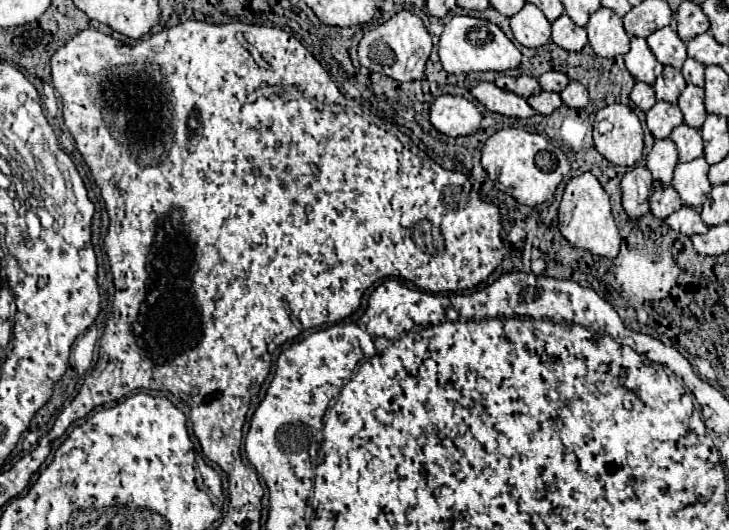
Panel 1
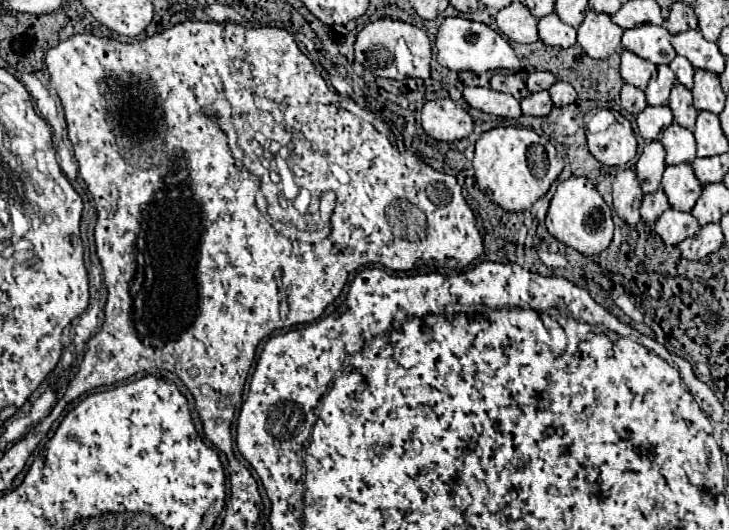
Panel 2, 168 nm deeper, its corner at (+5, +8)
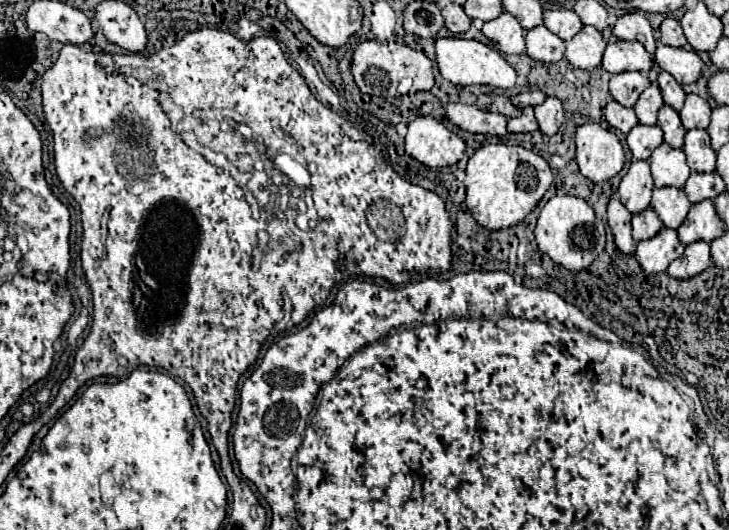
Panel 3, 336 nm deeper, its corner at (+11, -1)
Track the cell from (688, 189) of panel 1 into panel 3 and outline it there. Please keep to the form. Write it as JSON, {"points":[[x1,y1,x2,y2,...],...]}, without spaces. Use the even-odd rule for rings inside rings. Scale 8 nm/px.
{"points":[[655,188,651,208,661,218,665,228,677,230,689,212,691,202,679,188]]}

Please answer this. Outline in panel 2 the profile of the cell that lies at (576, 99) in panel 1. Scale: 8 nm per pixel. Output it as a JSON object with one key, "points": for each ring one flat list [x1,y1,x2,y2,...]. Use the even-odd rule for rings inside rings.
{"points":[[557,81,557,83,549,89,549,93,551,93,553,105,557,105,557,107,569,105,569,103,573,103,573,101,577,99,577,93,575,93,573,85,571,85,571,83,565,83,565,81]]}

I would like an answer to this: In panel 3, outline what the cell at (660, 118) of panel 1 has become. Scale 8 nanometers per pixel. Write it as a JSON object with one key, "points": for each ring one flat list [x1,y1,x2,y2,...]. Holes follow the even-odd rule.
{"points":[[637,124,627,134,627,146,629,146,635,160,647,160,659,144,663,144,663,132,659,126]]}

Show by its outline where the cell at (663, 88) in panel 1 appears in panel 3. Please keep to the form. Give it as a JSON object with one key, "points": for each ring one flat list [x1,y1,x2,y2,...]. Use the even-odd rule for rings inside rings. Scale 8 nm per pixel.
{"points":[[653,82,637,100,635,104,635,114,639,118,639,124,645,124,645,126,653,126,657,124,657,112,659,108,663,106,663,98,661,98,661,92,657,88,657,82]]}

